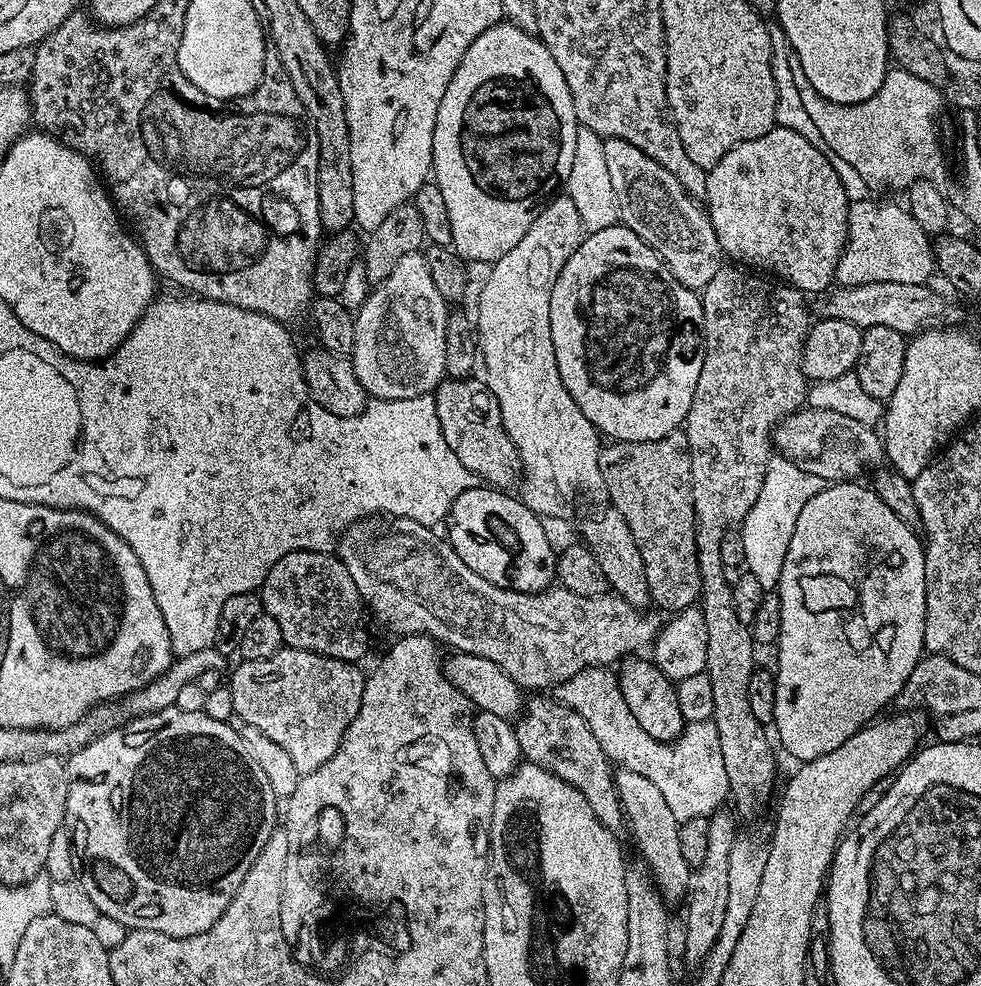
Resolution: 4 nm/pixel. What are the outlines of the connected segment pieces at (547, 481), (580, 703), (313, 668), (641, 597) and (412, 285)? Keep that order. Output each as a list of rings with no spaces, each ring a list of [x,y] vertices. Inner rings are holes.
[[[567,194],[557,195],[547,201],[541,207],[538,218],[530,222],[530,230],[526,230],[518,246],[502,254],[502,258],[498,258],[487,269],[488,277],[480,288],[480,301],[476,304],[476,316],[474,314],[478,356],[482,366],[484,362],[482,376],[494,398],[498,398],[498,410],[502,410],[506,434],[510,434],[520,455],[522,488],[524,484],[522,499],[527,508],[541,518],[562,515],[579,488],[599,489],[602,484],[598,466],[601,437],[586,414],[578,410],[566,386],[562,386],[558,362],[554,358],[554,342],[550,338],[550,294],[554,290],[554,282],[558,282],[562,266],[570,262],[570,254],[578,250],[585,235],[582,218],[578,218],[578,210]]]
[[[608,666],[583,668],[581,672],[574,674],[574,678],[557,684],[554,696],[561,704],[570,706],[570,710],[582,714],[586,726],[590,726],[590,731],[594,733],[594,738],[598,738],[598,746],[602,746],[602,750],[613,765],[634,770],[634,774],[642,774],[642,778],[650,778],[650,782],[658,786],[662,798],[670,805],[670,811],[674,813],[676,820],[709,817],[723,805],[720,803],[724,799],[726,801],[729,799],[726,765],[722,763],[722,742],[718,742],[718,726],[712,719],[692,724],[685,723],[680,737],[677,740],[671,740],[669,744],[650,738],[650,734],[646,734],[646,730],[638,726],[634,714],[630,714],[630,706],[626,706],[626,698],[622,698],[617,673]]]
[[[287,646],[261,660],[241,659],[238,664],[230,681],[235,715],[245,724],[258,726],[266,738],[278,742],[278,746],[290,754],[294,766],[302,774],[318,770],[318,766],[322,766],[322,762],[326,762],[338,750],[350,722],[354,722],[354,714],[358,714],[358,706],[362,706],[366,676],[363,671],[360,673],[361,665]]]
[[[611,506],[596,508],[585,514],[580,524],[580,536],[584,547],[592,551],[598,566],[602,566],[609,589],[630,602],[630,606],[647,609],[652,604],[652,595],[650,586],[646,586],[646,566],[642,566],[642,554],[638,554],[638,542],[634,542],[634,534],[630,534],[626,518],[622,518],[622,514],[618,514],[618,510]]]
[[[411,252],[402,257],[398,262],[398,266],[394,266],[394,270],[390,270],[390,274],[373,287],[372,291],[368,293],[366,302],[361,306],[359,312],[355,313],[354,350],[350,359],[354,366],[354,374],[358,374],[358,382],[362,382],[365,393],[369,397],[378,400],[418,398],[419,396],[427,396],[435,393],[436,387],[446,379],[446,328],[449,313],[450,305],[447,300],[442,298],[442,294],[438,294],[438,286],[434,286],[434,282],[430,278],[430,266],[426,266],[424,255],[420,252]]]

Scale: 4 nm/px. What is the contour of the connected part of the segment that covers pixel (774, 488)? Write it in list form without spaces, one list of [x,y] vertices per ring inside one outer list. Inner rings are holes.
[[[783,458],[769,459],[758,498],[738,528],[745,550],[743,567],[758,578],[764,589],[772,590],[779,585],[782,562],[786,562],[786,550],[790,550],[790,538],[794,538],[794,526],[798,526],[798,514],[802,514],[802,506],[806,506],[806,502],[825,487],[826,481],[821,476],[802,470],[794,462]]]

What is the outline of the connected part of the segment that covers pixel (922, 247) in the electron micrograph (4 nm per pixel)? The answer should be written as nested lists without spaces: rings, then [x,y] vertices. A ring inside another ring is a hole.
[[[853,199],[848,205],[848,240],[836,267],[835,283],[840,286],[869,284],[870,282],[906,282],[928,284],[937,271],[936,257],[932,255],[933,241],[915,221],[903,203],[879,204],[876,200]]]

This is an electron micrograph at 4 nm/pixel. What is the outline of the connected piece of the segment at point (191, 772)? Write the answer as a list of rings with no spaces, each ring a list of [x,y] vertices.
[[[175,706],[166,710],[158,710],[154,714],[138,716],[127,721],[128,729],[123,732],[120,726],[109,727],[107,732],[100,733],[96,739],[88,743],[82,750],[73,752],[67,757],[68,789],[66,790],[66,814],[64,823],[72,833],[72,851],[78,865],[78,881],[85,888],[99,915],[118,918],[129,930],[141,928],[154,930],[158,934],[170,934],[174,938],[190,938],[194,934],[202,934],[222,918],[226,906],[238,894],[238,886],[242,886],[242,878],[254,866],[254,858],[262,852],[262,846],[270,838],[270,834],[278,826],[278,798],[274,790],[270,790],[270,781],[262,771],[262,766],[250,755],[246,742],[242,742],[239,731],[229,721],[210,718],[200,711],[186,713]]]

